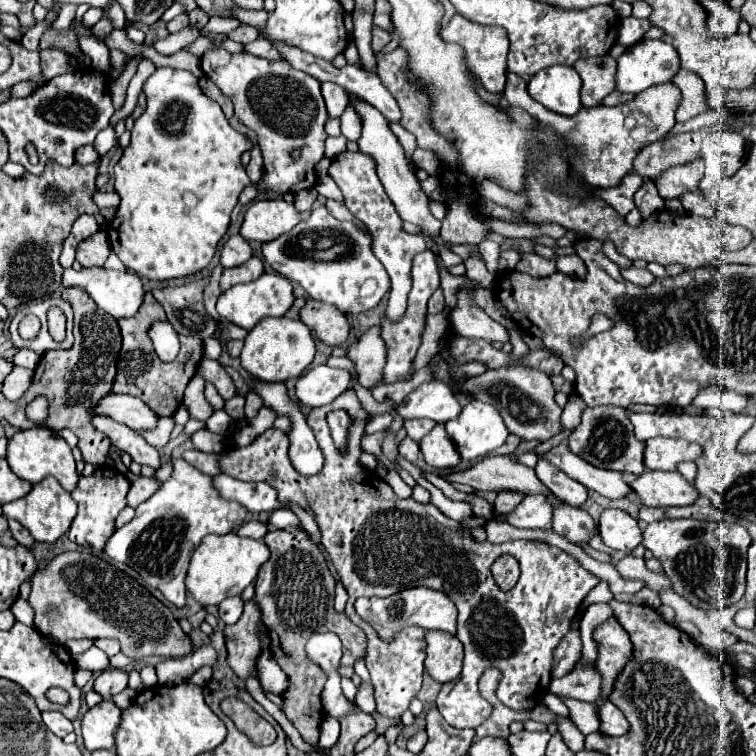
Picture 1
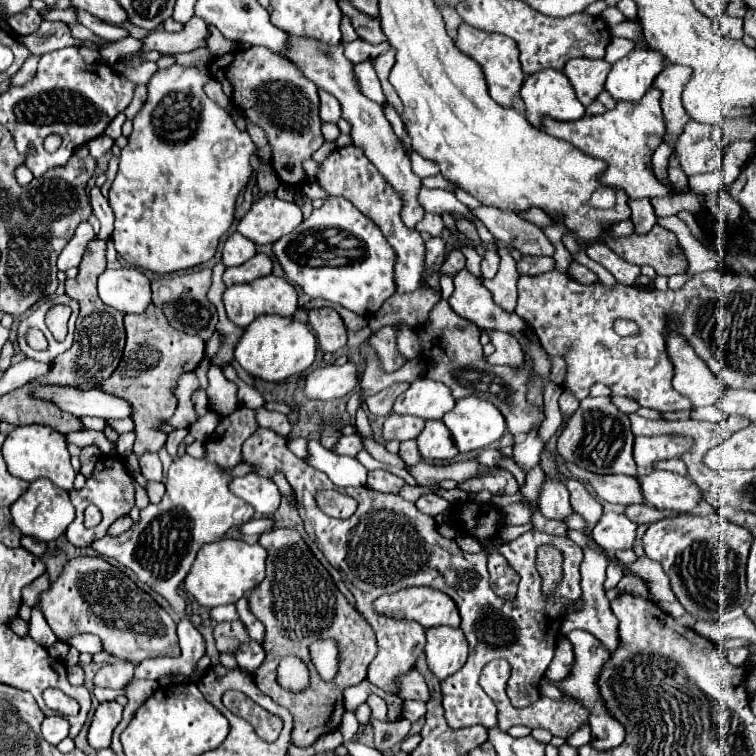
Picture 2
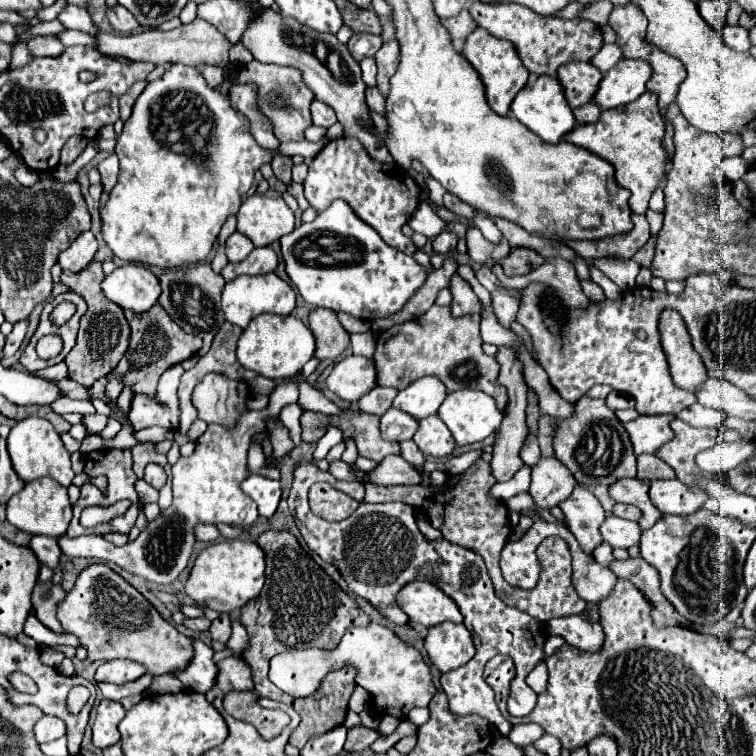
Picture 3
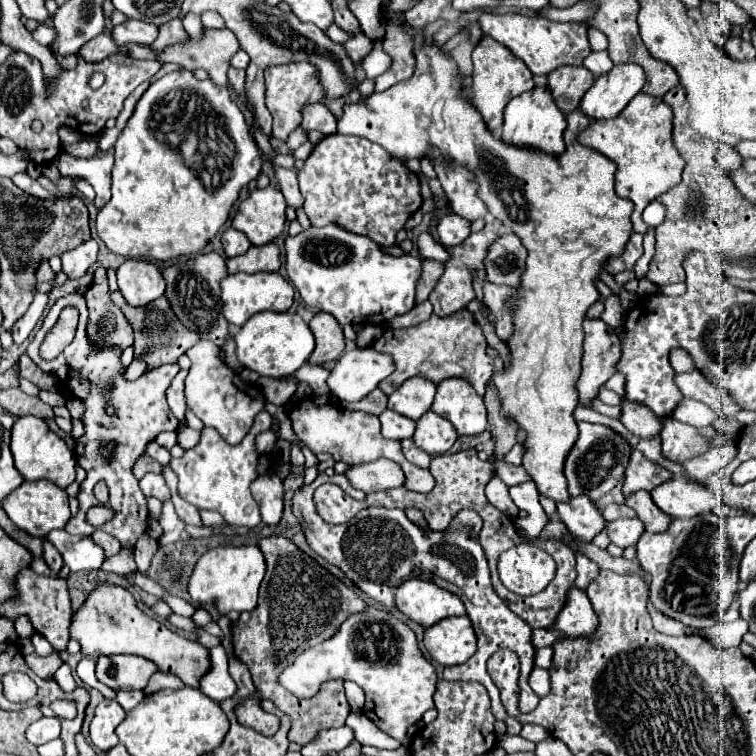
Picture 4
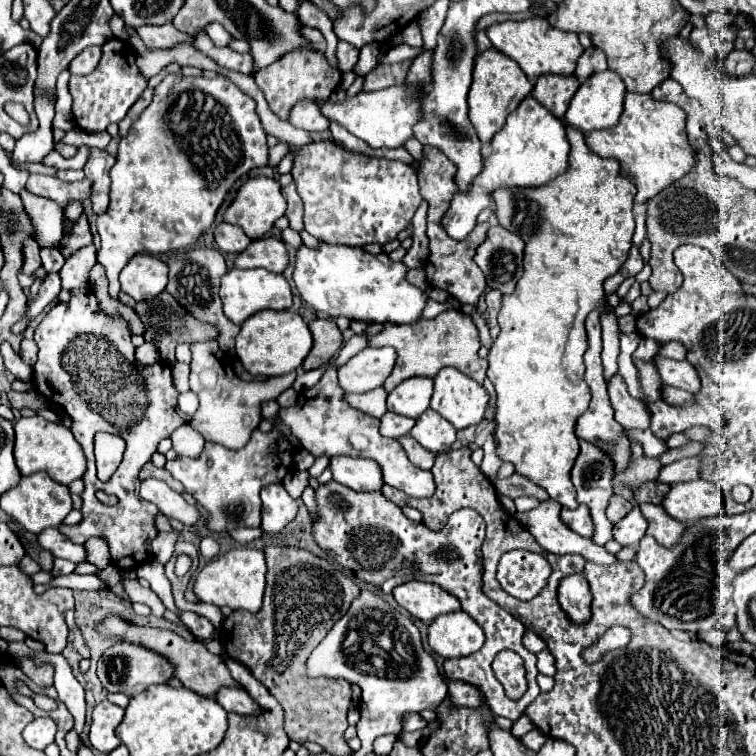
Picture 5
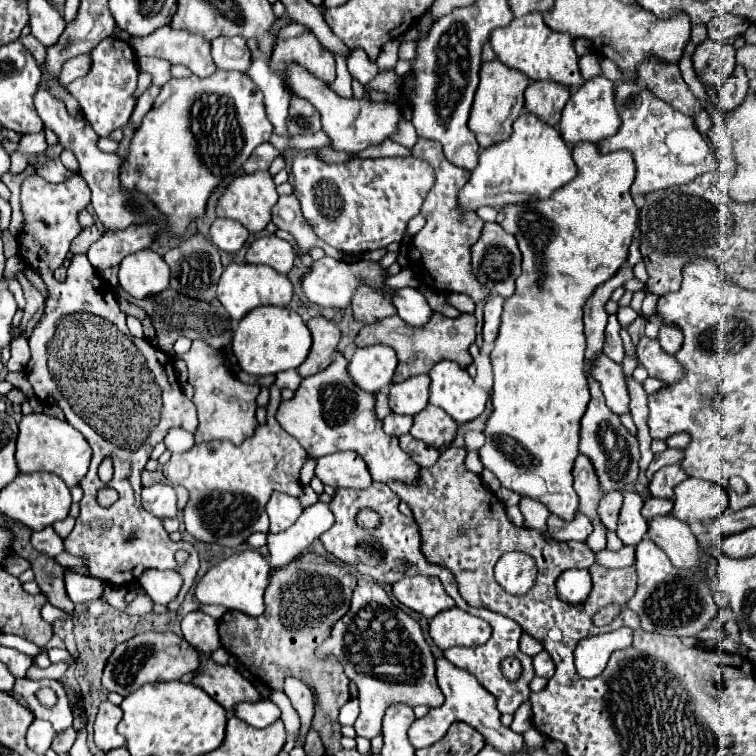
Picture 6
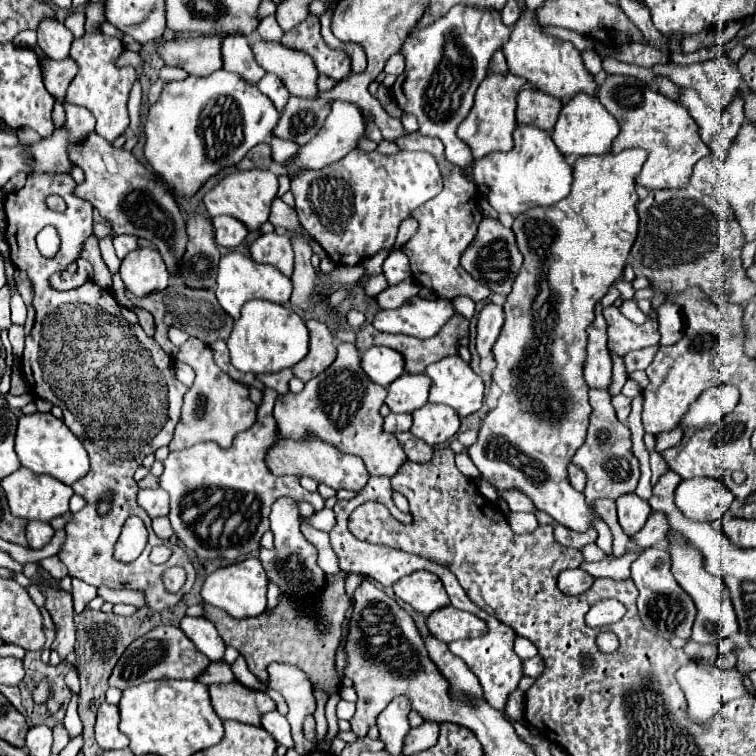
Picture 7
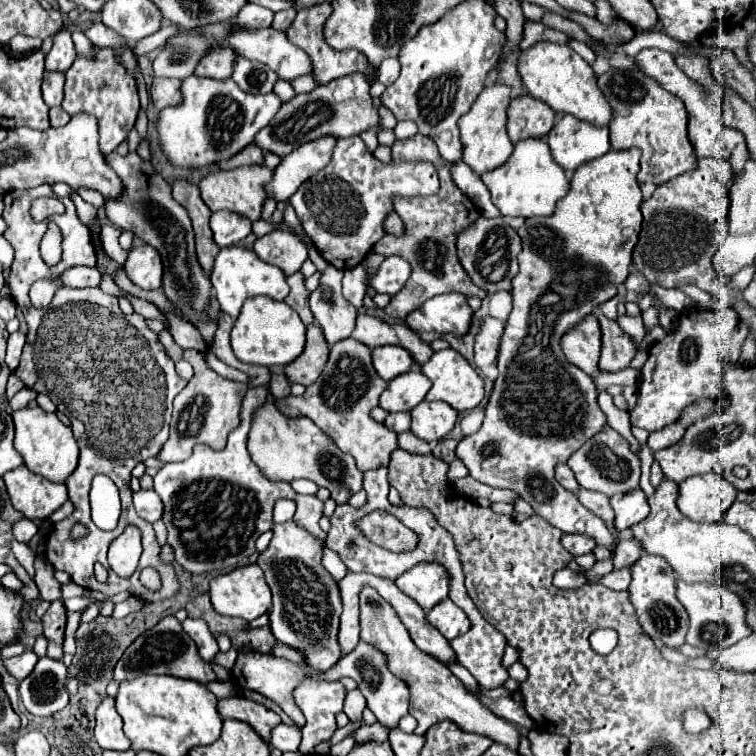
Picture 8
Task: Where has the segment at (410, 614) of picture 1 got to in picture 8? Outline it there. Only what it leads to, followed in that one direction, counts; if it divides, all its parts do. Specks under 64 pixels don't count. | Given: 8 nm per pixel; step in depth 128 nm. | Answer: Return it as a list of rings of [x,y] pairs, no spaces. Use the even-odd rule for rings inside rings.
[[[418,564],[404,572],[394,584],[426,612],[448,598],[448,574],[438,564]]]

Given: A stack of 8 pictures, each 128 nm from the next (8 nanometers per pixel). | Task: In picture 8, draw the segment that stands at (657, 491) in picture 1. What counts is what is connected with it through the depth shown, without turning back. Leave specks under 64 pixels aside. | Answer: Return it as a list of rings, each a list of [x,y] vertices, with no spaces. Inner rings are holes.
[[[718,474],[690,476],[678,486],[678,510],[696,522],[722,522],[738,490]]]

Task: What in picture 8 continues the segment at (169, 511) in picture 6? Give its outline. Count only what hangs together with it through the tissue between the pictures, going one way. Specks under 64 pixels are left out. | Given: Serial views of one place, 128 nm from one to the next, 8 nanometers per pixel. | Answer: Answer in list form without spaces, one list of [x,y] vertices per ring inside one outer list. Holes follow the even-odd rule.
[[[138,490],[134,492],[134,508],[138,512],[138,516],[142,516],[148,522],[156,522],[162,518],[162,500],[154,490]]]

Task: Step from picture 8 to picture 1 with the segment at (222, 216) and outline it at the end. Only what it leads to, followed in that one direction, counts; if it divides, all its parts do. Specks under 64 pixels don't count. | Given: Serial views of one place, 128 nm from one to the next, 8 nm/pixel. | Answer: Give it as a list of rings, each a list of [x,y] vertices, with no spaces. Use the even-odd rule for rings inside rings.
[[[230,236],[224,242],[220,256],[222,256],[220,262],[224,268],[234,268],[234,266],[240,266],[252,258],[252,248],[242,236]]]

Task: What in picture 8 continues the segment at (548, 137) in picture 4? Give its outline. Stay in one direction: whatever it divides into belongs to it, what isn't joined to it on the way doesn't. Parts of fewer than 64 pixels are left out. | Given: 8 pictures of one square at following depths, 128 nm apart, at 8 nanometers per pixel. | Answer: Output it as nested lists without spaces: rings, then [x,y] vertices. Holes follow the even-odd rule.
[[[542,138],[518,140],[514,144],[514,152],[510,160],[502,168],[494,168],[494,172],[486,172],[482,182],[488,186],[492,194],[494,206],[502,216],[550,216],[560,198],[568,194],[568,176],[566,170],[554,164],[550,156],[550,146]]]

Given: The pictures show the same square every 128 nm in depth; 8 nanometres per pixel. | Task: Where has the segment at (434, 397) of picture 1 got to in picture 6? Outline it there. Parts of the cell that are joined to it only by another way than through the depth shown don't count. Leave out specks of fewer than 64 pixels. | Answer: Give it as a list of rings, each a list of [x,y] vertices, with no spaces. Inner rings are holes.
[[[426,374],[412,376],[400,384],[390,386],[390,410],[394,414],[416,416],[428,406],[430,398],[430,378]]]

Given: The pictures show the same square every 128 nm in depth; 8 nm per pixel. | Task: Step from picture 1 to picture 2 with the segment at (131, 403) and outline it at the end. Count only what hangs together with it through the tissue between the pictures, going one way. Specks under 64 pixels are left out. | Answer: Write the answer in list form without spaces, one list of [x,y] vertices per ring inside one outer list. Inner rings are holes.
[[[40,386],[34,390],[38,398],[54,400],[62,410],[74,414],[74,416],[96,416],[96,418],[132,418],[132,408],[128,400],[108,396],[102,390],[90,390],[80,392],[76,388],[60,388],[60,386]]]

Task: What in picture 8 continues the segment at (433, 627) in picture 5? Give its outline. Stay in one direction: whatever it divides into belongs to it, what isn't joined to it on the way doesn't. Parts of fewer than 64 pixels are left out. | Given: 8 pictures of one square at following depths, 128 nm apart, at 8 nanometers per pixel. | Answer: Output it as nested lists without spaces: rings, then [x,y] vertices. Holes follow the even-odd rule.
[[[444,600],[436,604],[428,614],[426,620],[446,638],[454,640],[460,634],[466,634],[470,630],[470,620],[468,616],[450,600]]]

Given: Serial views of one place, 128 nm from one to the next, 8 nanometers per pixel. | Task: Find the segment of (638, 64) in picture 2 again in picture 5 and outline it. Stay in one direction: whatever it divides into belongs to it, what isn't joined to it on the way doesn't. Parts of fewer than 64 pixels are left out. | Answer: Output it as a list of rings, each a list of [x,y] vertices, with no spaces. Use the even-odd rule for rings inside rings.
[[[604,70],[598,74],[592,74],[574,94],[574,100],[570,102],[570,108],[564,116],[568,126],[574,126],[582,130],[584,134],[590,130],[602,130],[602,128],[612,128],[618,124],[618,118],[622,114],[624,106],[624,96],[626,96],[626,84],[622,84],[622,78],[616,72]]]

